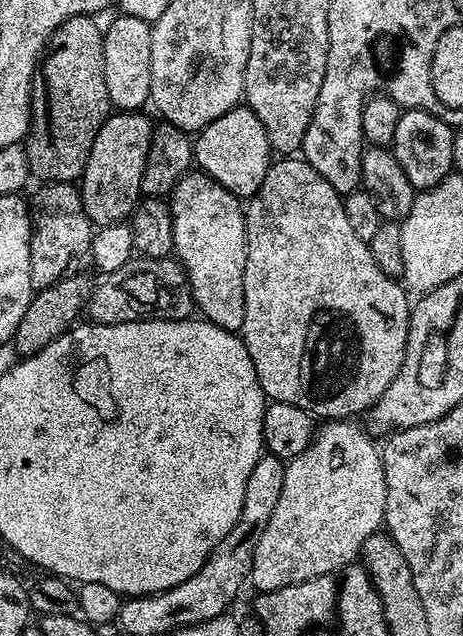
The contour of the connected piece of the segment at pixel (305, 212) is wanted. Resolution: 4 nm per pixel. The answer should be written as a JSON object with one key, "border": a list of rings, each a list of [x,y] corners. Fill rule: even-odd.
{"border":[[[280,157],[273,162],[266,173],[266,181],[262,181],[258,193],[247,200],[244,228],[248,244],[244,270],[246,317],[242,338],[250,353],[250,361],[254,361],[254,369],[258,373],[258,381],[262,385],[265,396],[277,403],[298,405],[298,409],[306,409],[311,415],[324,421],[348,421],[353,417],[360,417],[356,415],[362,414],[363,411],[365,414],[376,404],[378,397],[386,393],[390,381],[394,381],[402,365],[408,336],[409,292],[393,276],[382,273],[382,269],[378,269],[378,261],[374,261],[368,244],[362,241],[362,237],[358,237],[358,233],[354,233],[350,220],[346,218],[343,198],[336,192],[334,185],[330,185],[330,181],[326,181],[326,177],[322,177],[322,173],[318,173],[305,163],[303,158]]]}

